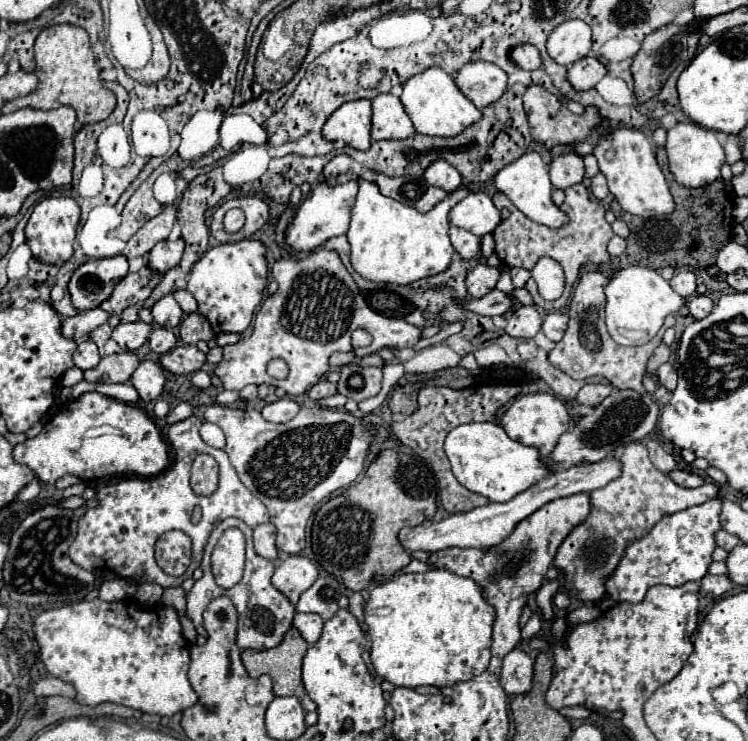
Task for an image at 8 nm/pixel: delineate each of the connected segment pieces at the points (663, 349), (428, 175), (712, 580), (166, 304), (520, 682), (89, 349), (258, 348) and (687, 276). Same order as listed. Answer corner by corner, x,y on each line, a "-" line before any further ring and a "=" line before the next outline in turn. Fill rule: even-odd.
660,344
658,348
656,348
656,352
652,354
652,358
648,360
648,372
652,374
652,372
656,372
658,370
658,366
662,366
664,362
668,362
668,358
670,358
670,346
668,344
=
438,160
438,162
430,164
428,170
424,172
424,180
430,186
436,186
436,188
446,190
448,194
456,192
462,186
460,172
456,168
452,168
452,166
448,166
448,162
444,162
444,160
=
706,574
700,580
700,590
706,596
724,596
730,588
732,588
732,582
730,582
728,576
712,576
712,574
=
172,294
164,296
162,300
158,300
152,308
152,316
154,316
154,322
162,328
168,328
172,330
174,326
180,324
182,320
182,308
178,306
178,302
174,300
=
514,648
502,664
500,684
506,690
506,694
524,694
532,686
532,668
534,662
524,650
=
86,340
86,342
80,342
78,344
78,350
74,352
74,364
80,368
80,370
90,370
90,368
96,368
100,362
100,356
98,356
98,348
92,340
=
320,248
302,260
280,258
272,268
272,276
278,282
278,292
264,300
256,314
252,334
222,348
222,360
216,364
214,374
222,380
226,390
238,392
248,384
272,384
284,388
290,396
300,396
328,374
330,354
352,350
350,336
356,328
366,328
374,338
368,348
356,350
358,358
374,354
380,348
412,348
422,338
418,326
370,310
336,252
-
270,358
286,360
290,368
286,380
278,382
266,374
=
682,270
682,272
674,274
674,278
670,280
670,286
682,298
690,298
692,294
696,294
696,276
690,270

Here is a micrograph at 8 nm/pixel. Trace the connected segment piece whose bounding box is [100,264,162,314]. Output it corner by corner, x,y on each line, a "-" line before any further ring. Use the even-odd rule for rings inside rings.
148,264
142,266
138,272
128,272
116,286
112,298
108,302
102,302
100,308
106,310
108,314
120,314
124,308
144,302
160,284
160,280
162,274
152,270

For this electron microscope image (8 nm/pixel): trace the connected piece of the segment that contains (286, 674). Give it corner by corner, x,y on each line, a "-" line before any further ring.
290,628
280,646
270,648
270,650
262,650
262,652
244,650
242,652
242,662
244,662
244,668
248,670
248,674
252,678
268,674
272,678
272,682
274,682
274,694
276,696
296,696
306,712
316,712
316,704
306,694
304,684
302,684
302,658
306,654
306,650
308,650
308,642
302,638
302,634
296,628

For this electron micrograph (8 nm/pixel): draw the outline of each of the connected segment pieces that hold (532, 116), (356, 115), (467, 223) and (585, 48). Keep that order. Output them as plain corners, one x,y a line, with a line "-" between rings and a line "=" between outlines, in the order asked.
530,86
526,90
524,110
528,114
528,122
530,122
530,128
532,128
532,138
536,142
546,144
548,148
556,146
556,144
572,144
572,142
580,140
580,134
582,134
582,140
586,140
590,136
592,128
600,122
596,108
586,108
586,112
582,116
576,116
570,110
566,110
560,104
560,100
556,96
552,96
548,90
544,90
542,86
=
356,100
342,104
322,126
322,138
326,142
344,140
356,150
368,150
370,146
370,100
=
470,192
450,210
450,222
482,238
484,234
494,232
494,228
502,222
502,218
500,218
500,210
494,206
488,194
=
568,20
556,26
546,42
550,58
554,58
562,66
570,66
580,58
588,56
590,46
592,46
590,26
582,20

